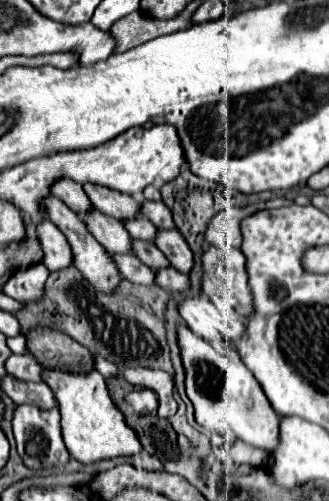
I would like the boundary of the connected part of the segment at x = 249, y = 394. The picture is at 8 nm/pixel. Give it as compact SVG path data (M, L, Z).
M186 326L178 328L178 344L182 348L182 362L186 368L186 394L194 404L196 422L202 428L212 430L216 424L220 424L220 416L232 416L230 426L242 442L272 454L274 448L278 448L280 416L274 412L262 386L256 382L244 362L240 358L230 358L216 352L206 340Z

